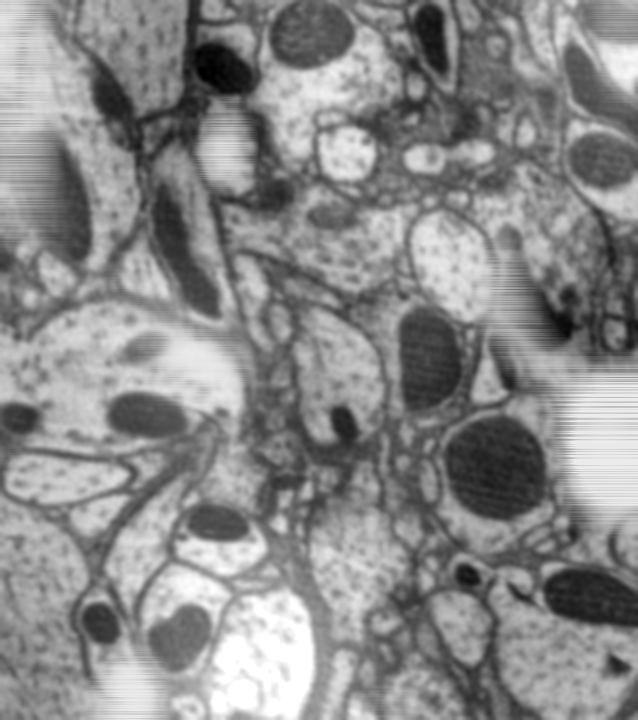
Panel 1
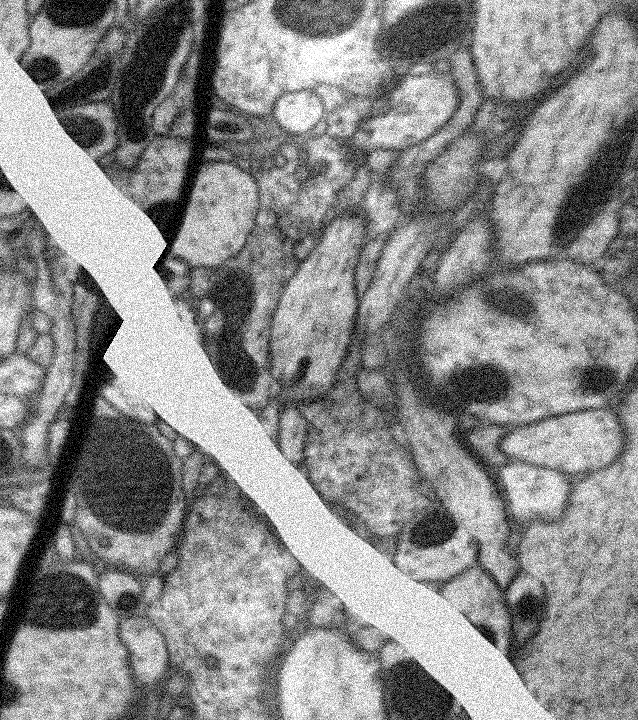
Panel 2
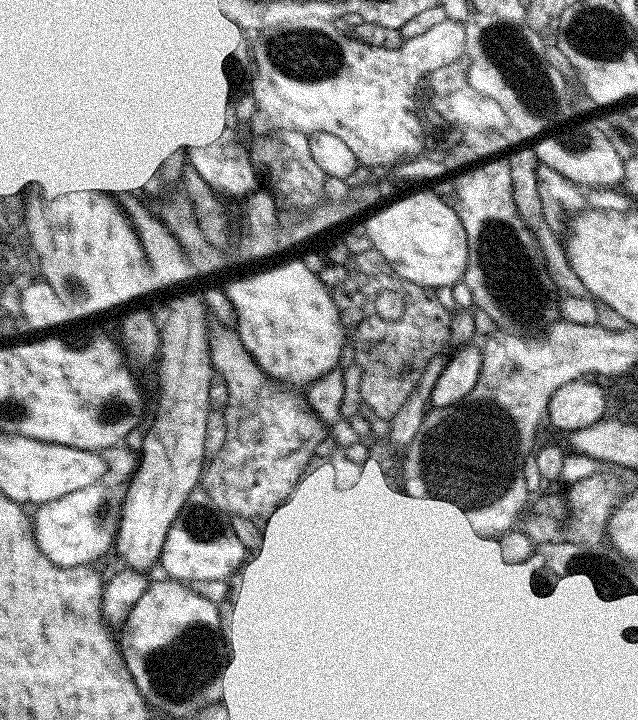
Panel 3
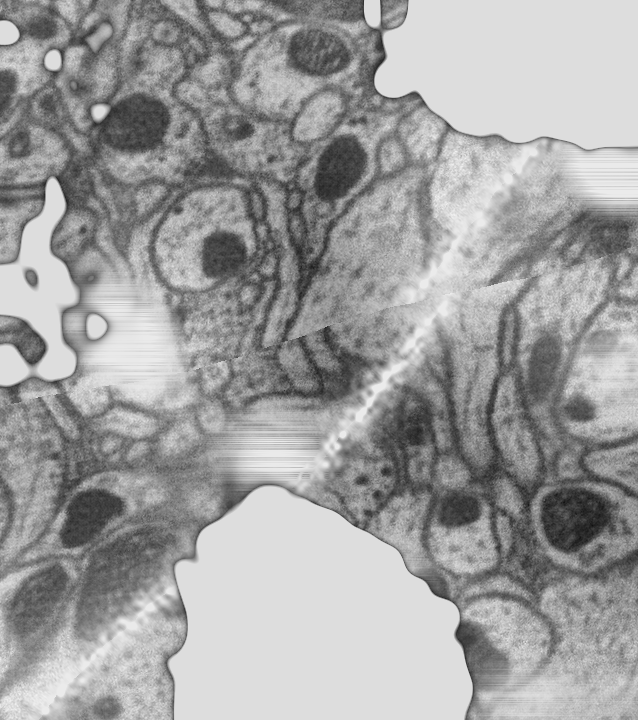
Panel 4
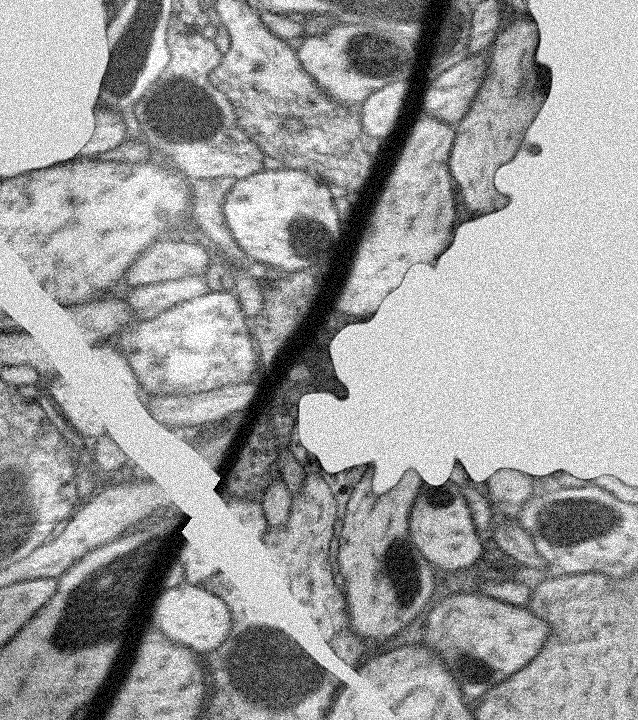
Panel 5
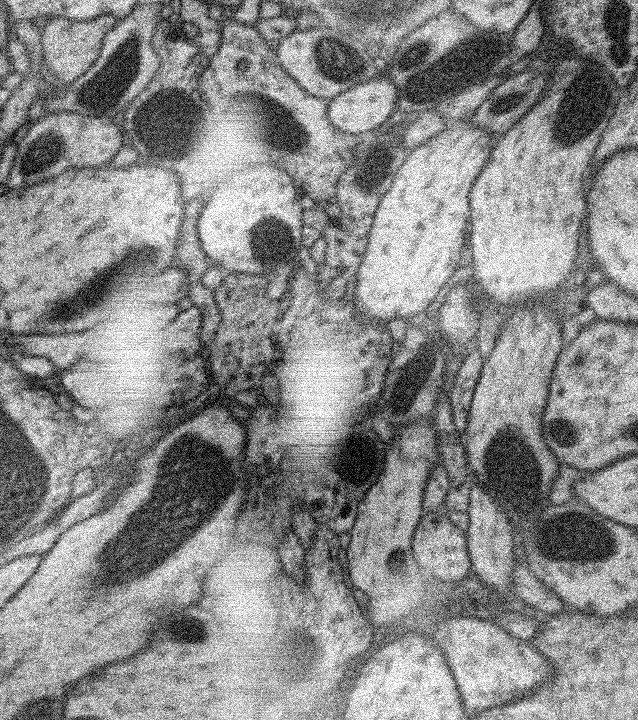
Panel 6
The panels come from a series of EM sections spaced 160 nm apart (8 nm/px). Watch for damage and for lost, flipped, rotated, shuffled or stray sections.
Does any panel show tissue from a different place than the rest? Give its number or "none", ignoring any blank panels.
none

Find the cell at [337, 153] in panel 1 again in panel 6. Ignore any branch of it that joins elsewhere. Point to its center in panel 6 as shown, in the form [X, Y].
[356, 113]

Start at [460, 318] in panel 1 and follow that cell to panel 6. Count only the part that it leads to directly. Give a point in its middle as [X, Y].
[255, 222]

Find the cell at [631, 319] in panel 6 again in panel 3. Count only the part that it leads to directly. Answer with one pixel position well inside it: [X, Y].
[41, 309]

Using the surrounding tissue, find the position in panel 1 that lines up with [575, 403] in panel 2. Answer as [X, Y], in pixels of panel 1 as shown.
[31, 443]

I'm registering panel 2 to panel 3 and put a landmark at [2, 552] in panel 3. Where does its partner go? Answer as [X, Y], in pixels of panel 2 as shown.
[618, 520]

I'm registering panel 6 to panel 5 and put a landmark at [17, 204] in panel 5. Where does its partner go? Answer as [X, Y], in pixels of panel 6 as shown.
[4, 229]

